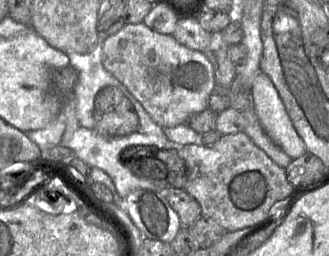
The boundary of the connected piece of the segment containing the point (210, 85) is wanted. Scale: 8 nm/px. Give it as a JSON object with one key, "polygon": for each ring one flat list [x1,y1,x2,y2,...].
{"polygon":[[143,22,125,24,103,43,102,63,116,79,126,86,144,107,156,124,162,128,175,127,208,108,208,100,214,87,215,70,205,52,192,50,180,44,173,35,157,33]]}

